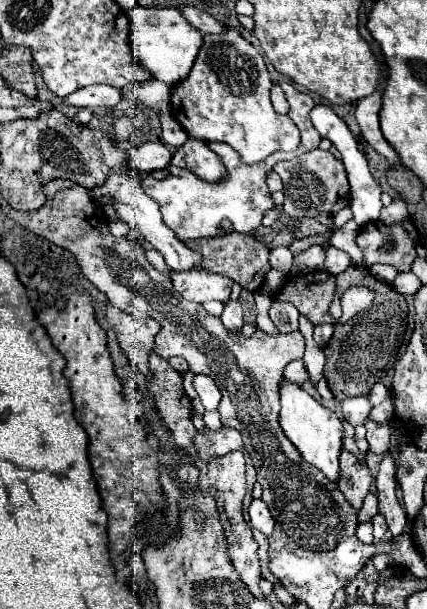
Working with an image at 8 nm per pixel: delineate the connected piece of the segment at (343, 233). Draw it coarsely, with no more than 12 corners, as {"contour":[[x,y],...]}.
{"contour":[[351,219],[333,233],[331,245],[353,261],[363,259],[355,243],[359,227]]}

